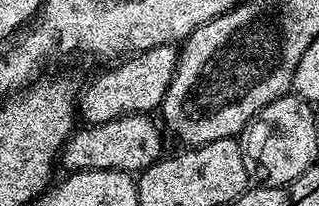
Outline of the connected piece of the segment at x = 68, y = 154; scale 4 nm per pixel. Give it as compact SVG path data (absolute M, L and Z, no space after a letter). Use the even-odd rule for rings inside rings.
M124 114L121 118L107 120L98 126L85 124L74 129L61 148L60 165L65 165L64 169L69 172L75 170L128 170L130 172L140 172L145 170L151 164L155 164L163 154L163 150L161 150L162 127L156 121L153 123L151 119L152 117L149 114Z

